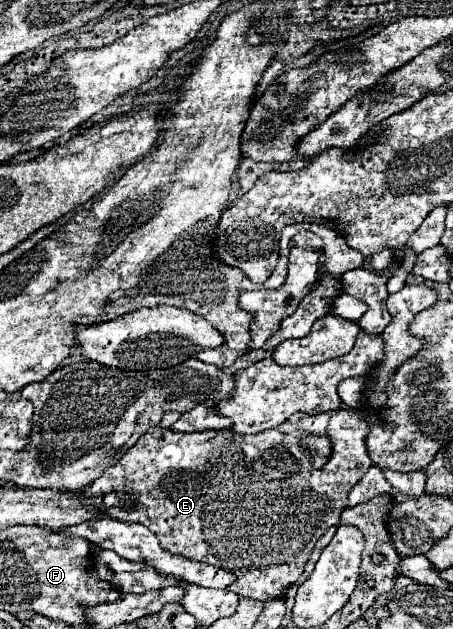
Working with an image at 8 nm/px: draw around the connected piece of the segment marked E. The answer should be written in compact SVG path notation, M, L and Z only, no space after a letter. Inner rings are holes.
M337 409L319 415L297 413L279 427L255 435L239 435L229 429L175 433L171 429L153 427L153 431L147 431L129 451L125 451L121 463L109 467L99 479L95 479L95 483L85 489L85 495L135 491L141 499L137 507L129 507L129 511L109 511L107 517L149 527L157 535L161 547L173 555L237 571L239 579L229 587L237 595L257 601L281 599L303 575L321 535L329 527L339 525L339 515L347 507L349 491L371 467L365 451L367 433L367 415L359 409ZM311 433L327 433L333 441L333 453L323 469L313 469L307 451L299 445L301 437Z

